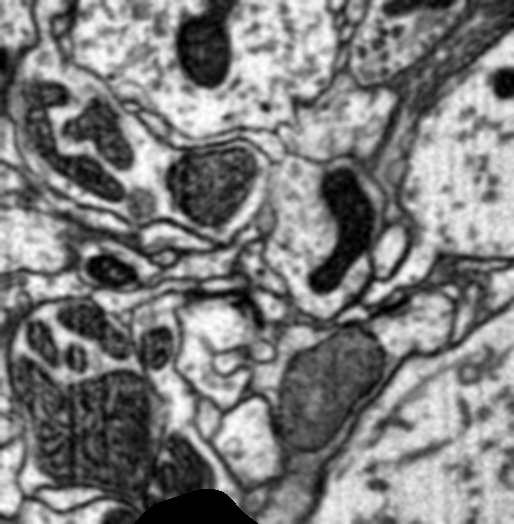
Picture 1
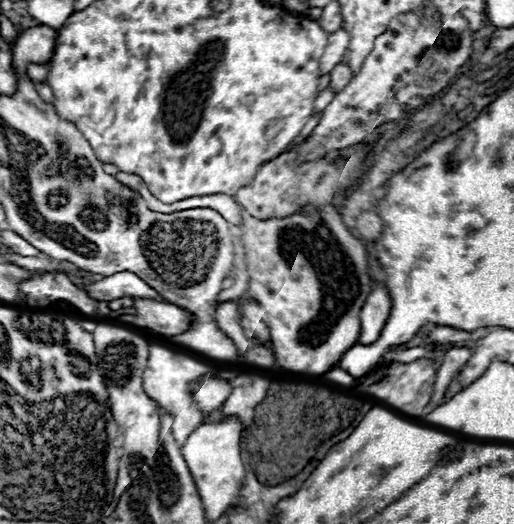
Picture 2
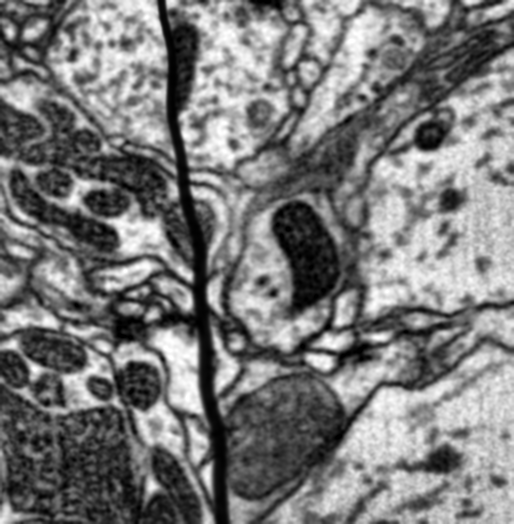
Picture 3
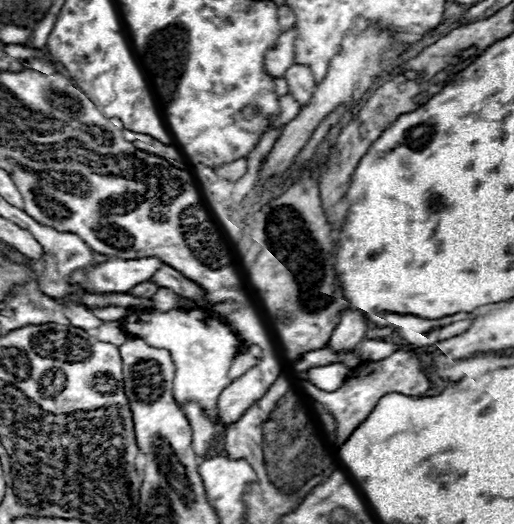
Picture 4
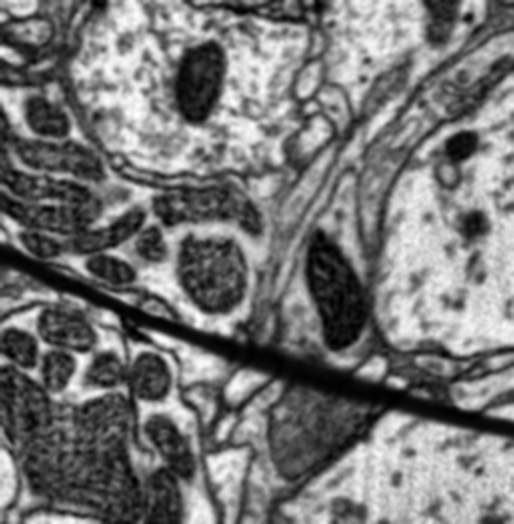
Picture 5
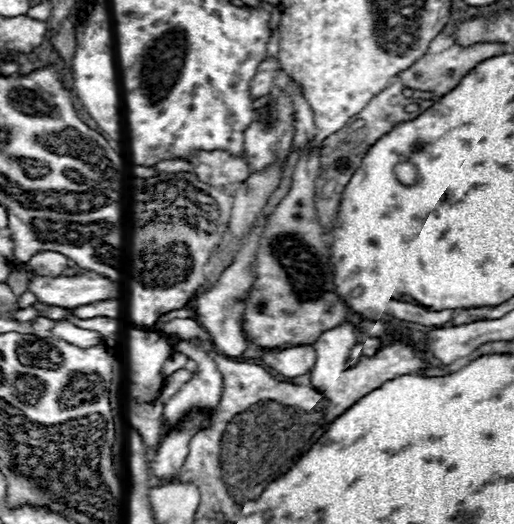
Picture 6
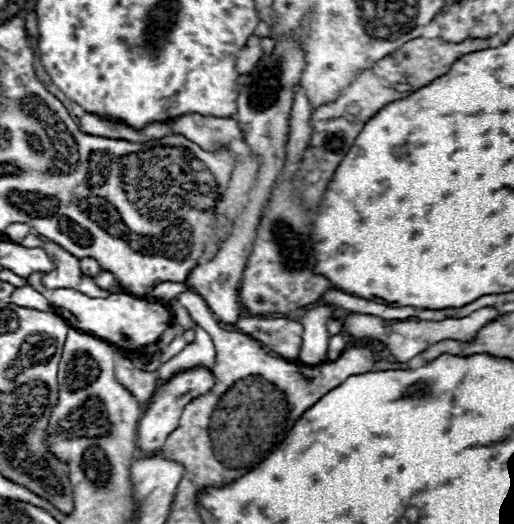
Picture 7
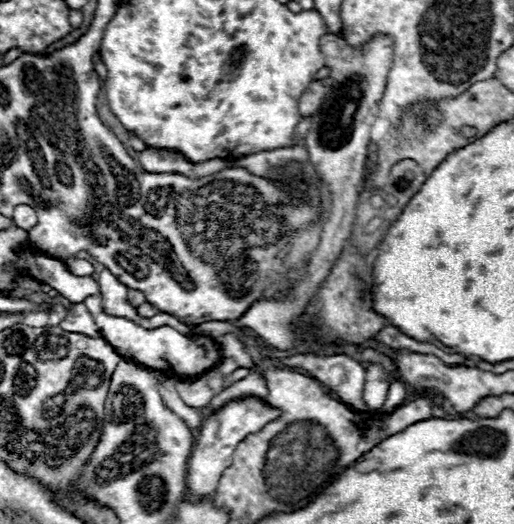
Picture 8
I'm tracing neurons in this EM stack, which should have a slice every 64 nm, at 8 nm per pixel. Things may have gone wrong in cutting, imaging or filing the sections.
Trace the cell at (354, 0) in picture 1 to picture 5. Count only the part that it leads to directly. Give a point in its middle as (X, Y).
(335, 107)

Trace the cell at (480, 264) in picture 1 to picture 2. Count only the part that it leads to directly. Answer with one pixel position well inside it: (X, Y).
(440, 335)

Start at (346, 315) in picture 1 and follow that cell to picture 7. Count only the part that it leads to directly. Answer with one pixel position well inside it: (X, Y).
(314, 351)

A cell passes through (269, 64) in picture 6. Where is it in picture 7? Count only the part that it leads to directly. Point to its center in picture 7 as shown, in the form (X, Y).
(247, 58)

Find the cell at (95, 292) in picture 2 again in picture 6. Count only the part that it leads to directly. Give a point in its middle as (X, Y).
(73, 292)

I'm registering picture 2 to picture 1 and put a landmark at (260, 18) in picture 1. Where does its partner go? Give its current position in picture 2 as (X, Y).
(248, 72)

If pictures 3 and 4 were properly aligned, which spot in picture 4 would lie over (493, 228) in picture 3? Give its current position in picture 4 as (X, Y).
(482, 228)

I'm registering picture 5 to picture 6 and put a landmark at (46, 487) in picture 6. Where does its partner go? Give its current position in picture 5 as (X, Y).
(59, 476)

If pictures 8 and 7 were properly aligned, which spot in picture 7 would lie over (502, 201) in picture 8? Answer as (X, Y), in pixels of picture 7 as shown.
(440, 151)

